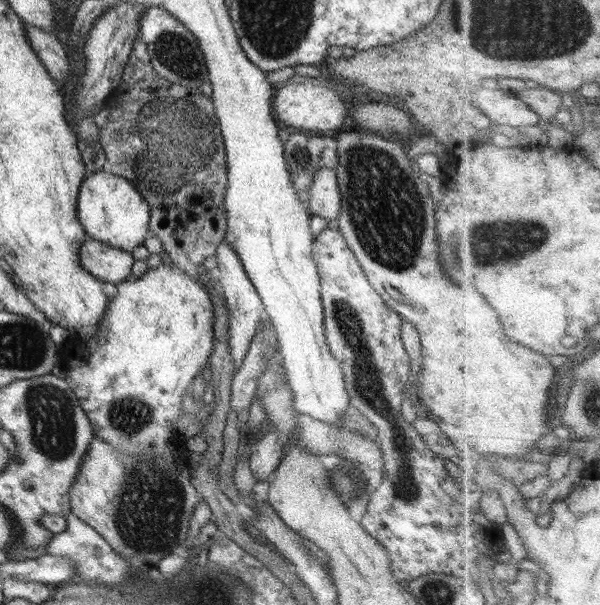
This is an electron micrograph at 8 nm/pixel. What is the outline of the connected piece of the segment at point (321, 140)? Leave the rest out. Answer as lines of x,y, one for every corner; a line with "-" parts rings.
291,131
283,142
287,171
290,171
298,199
308,208
310,183
314,173
324,167
320,155
326,147
335,147
336,139
322,135
310,135
306,131

